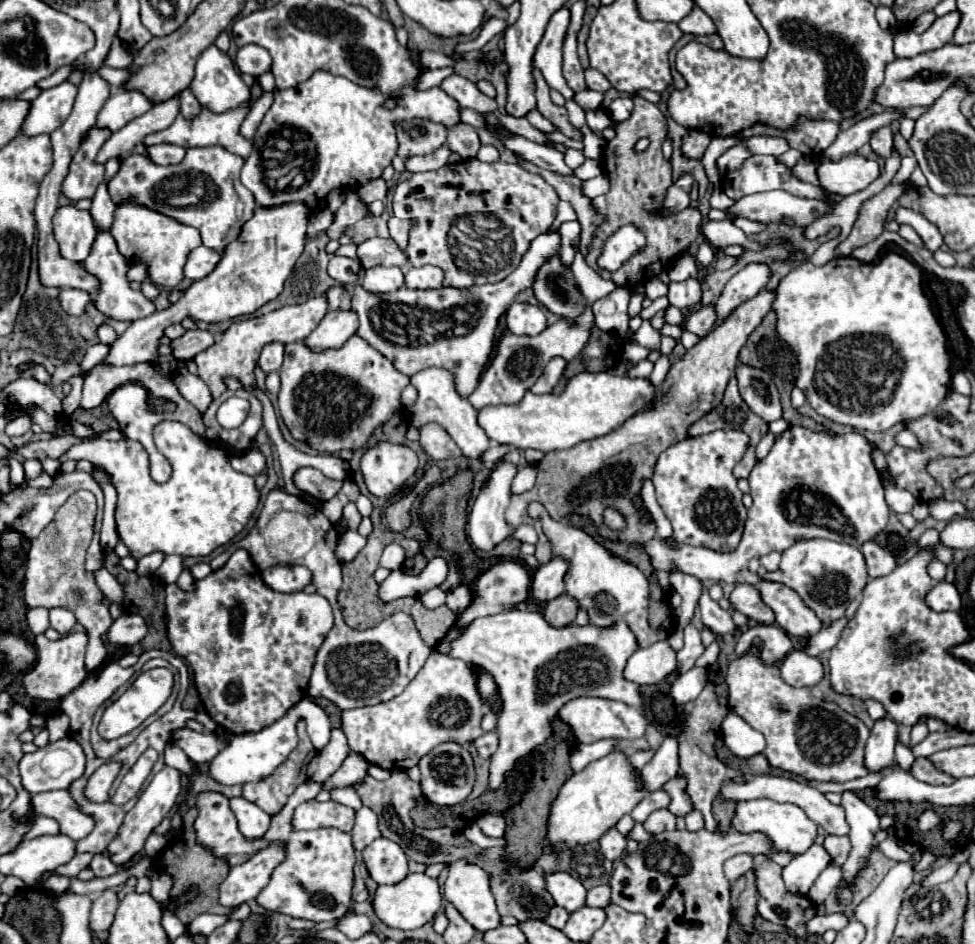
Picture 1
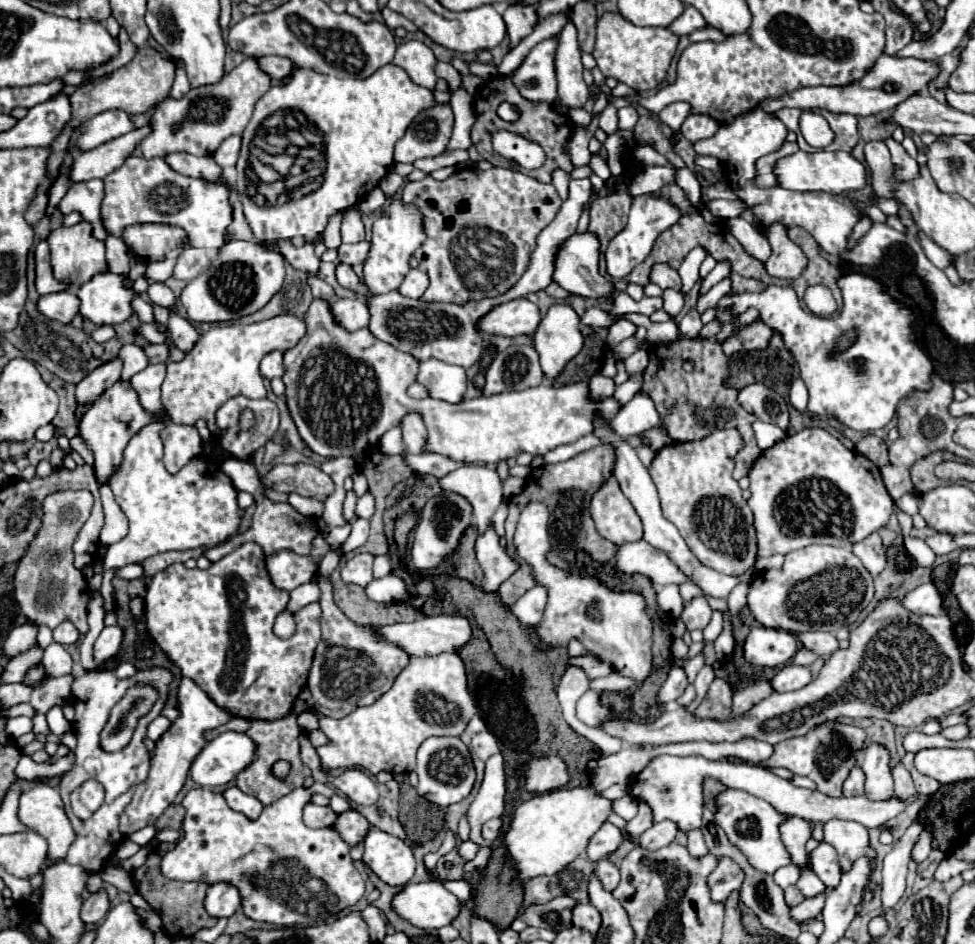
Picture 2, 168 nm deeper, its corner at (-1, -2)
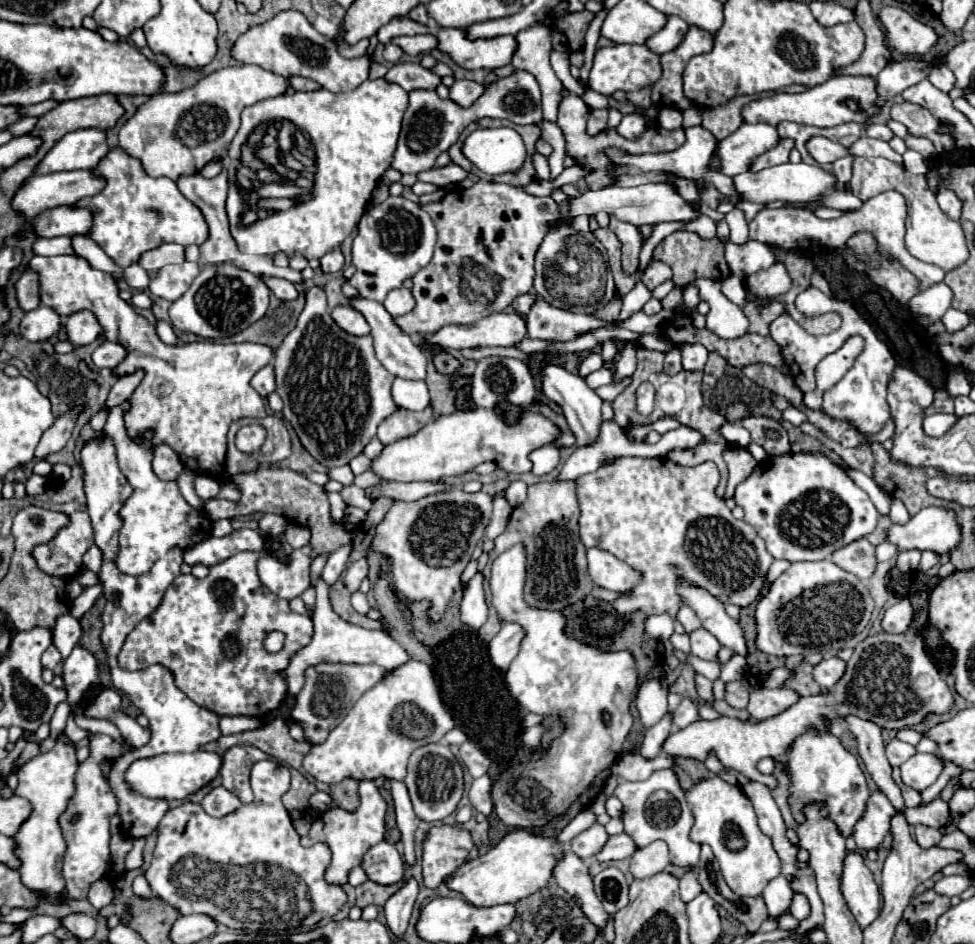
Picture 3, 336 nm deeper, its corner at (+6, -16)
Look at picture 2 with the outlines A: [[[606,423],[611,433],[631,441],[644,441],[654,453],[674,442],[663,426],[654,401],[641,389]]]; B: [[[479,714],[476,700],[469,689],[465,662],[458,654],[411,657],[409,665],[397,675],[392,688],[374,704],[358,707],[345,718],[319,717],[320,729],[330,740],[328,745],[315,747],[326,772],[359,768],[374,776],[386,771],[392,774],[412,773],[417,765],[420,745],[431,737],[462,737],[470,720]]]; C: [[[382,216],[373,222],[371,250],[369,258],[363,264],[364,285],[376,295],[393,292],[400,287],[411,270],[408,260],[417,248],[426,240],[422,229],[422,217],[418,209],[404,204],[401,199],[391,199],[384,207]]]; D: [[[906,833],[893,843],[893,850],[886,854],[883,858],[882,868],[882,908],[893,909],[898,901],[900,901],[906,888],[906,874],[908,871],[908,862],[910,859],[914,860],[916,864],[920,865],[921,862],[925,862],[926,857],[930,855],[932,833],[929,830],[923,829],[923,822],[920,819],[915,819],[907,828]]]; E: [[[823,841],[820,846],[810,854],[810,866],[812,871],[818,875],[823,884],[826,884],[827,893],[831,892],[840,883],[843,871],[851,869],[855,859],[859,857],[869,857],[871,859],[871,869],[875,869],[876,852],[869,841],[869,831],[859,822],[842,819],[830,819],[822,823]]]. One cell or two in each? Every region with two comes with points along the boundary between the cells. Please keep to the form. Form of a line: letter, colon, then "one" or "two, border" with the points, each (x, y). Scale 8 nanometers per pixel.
A: two, border (661, 421), (658, 425), (644, 429), (636, 438)
B: one
C: one
D: two, border (923, 829), (911, 847), (910, 858)
E: two, border (823, 841), (829, 843), (837, 852), (839, 866), (842, 871)

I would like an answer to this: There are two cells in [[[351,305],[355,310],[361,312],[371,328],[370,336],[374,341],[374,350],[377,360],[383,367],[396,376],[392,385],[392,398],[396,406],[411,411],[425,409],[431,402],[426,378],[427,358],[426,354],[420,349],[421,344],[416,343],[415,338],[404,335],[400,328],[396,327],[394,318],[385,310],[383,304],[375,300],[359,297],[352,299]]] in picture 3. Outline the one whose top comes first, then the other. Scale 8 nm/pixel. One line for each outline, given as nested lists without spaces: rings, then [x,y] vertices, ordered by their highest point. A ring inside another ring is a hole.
[[[359,297],[352,299],[351,305],[355,310],[361,312],[371,328],[370,336],[374,341],[374,350],[377,360],[383,367],[391,372],[393,376],[408,380],[423,380],[426,378],[427,358],[426,354],[420,349],[421,344],[416,343],[415,338],[404,335],[400,328],[396,327],[394,318],[385,310],[383,304],[375,300]]]
[[[396,377],[392,385],[392,398],[396,406],[411,411],[425,409],[431,402],[428,384],[423,380]]]

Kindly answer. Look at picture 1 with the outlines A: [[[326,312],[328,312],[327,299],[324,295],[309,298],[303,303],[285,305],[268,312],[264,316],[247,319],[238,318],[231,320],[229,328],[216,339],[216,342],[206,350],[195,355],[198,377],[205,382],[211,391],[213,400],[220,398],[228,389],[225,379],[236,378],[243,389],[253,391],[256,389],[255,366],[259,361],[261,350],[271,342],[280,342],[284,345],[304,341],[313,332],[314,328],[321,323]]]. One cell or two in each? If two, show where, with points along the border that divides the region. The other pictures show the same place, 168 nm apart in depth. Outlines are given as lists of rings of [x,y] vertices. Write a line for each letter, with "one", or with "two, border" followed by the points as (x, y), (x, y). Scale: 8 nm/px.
A: one

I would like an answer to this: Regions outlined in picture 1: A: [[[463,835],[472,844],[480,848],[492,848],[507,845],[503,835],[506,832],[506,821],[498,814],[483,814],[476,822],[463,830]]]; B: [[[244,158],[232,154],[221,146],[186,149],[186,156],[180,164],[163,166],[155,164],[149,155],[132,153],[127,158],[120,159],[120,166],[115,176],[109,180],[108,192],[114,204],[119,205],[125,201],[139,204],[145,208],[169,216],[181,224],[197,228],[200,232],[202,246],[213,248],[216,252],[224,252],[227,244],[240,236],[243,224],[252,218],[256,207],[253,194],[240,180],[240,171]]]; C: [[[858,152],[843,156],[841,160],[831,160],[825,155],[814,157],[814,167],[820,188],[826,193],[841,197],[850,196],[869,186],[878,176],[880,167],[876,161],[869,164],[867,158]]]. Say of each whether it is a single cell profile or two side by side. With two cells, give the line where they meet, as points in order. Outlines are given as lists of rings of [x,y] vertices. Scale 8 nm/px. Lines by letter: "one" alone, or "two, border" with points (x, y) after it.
A: two, border (476, 822), (478, 827), (488, 836), (502, 837)
B: one
C: one

